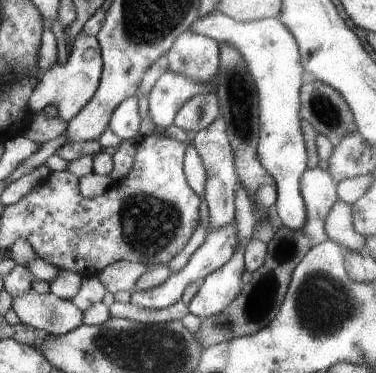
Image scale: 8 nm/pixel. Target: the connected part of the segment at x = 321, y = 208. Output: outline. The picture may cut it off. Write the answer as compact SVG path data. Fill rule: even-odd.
M306 168L299 178L299 189L303 205L305 205L305 225L297 229L309 237L311 247L319 245L327 239L324 229L324 219L329 208L338 199L336 196L336 183L331 179L329 172L321 168Z

